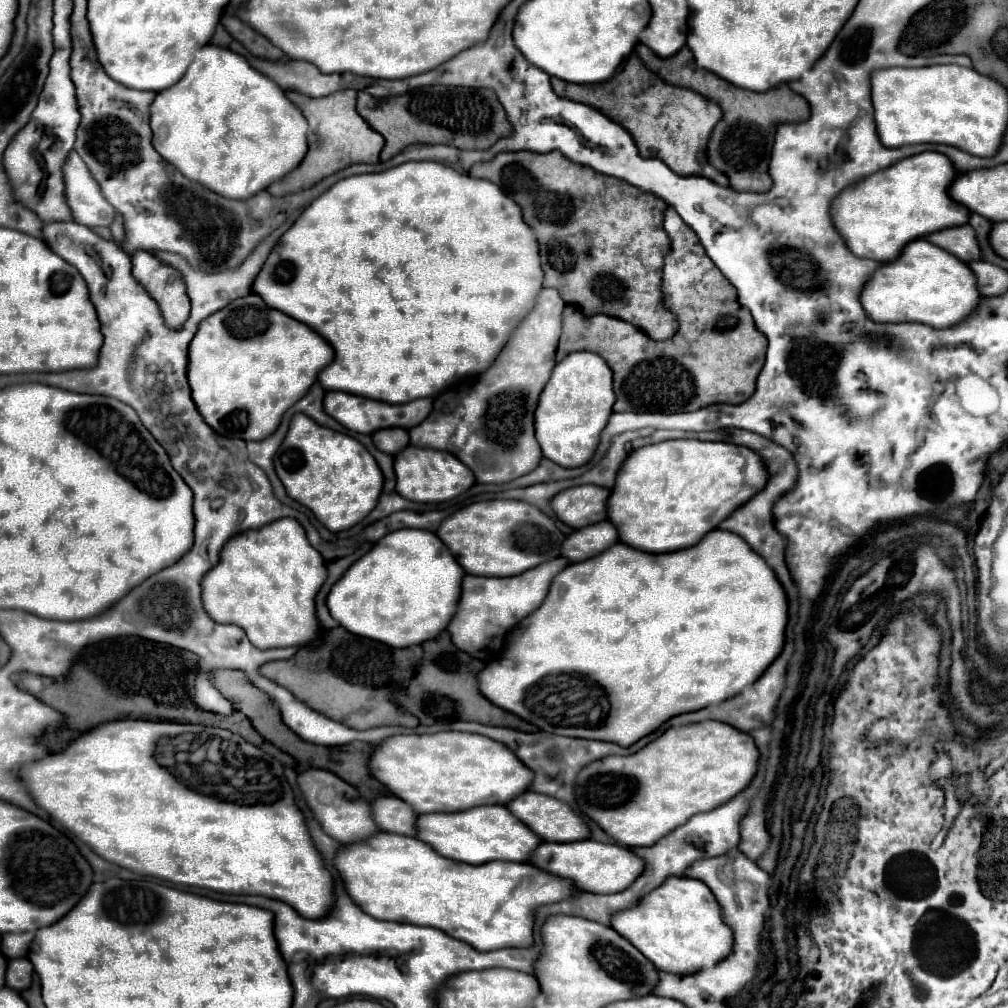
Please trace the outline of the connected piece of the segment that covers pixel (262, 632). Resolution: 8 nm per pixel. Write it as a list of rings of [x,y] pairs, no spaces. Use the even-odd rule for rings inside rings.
[[[294,518],[276,520],[260,530],[234,536],[220,554],[220,562],[202,580],[204,608],[218,624],[240,626],[256,648],[304,648],[316,642],[322,634],[318,628],[318,616],[314,616],[316,594],[328,578],[328,568],[318,550],[314,550],[306,538],[304,528]]]

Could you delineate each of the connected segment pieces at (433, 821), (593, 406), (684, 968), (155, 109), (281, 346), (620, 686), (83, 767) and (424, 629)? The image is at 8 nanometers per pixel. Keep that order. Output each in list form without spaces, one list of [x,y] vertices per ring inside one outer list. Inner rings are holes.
[[[478,806],[470,812],[456,814],[422,814],[418,818],[418,838],[434,846],[442,856],[466,864],[486,864],[492,860],[504,862],[530,862],[542,838],[530,832],[506,806]]]
[[[572,352],[562,362],[558,362],[552,370],[552,376],[548,384],[544,386],[540,394],[540,402],[536,408],[536,440],[540,442],[542,454],[556,462],[562,468],[578,468],[584,466],[596,452],[598,440],[602,430],[606,428],[610,416],[612,416],[612,404],[614,404],[614,392],[612,392],[612,372],[598,354],[594,352]]]
[[[670,878],[658,886],[638,908],[618,912],[612,928],[634,944],[658,970],[676,976],[700,972],[708,964],[722,962],[734,948],[734,932],[722,922],[722,908],[710,888],[694,878]]]
[[[212,44],[200,48],[182,80],[158,92],[150,110],[150,126],[154,132],[152,144],[156,152],[188,180],[198,182],[230,200],[248,200],[250,196],[266,190],[272,182],[298,168],[308,152],[308,120],[304,114],[286,98],[278,84],[262,76],[244,56],[228,48]]]
[[[252,292],[202,320],[190,344],[188,382],[198,412],[214,432],[240,440],[264,440],[278,428],[284,412],[306,396],[330,360],[334,350],[318,332],[268,308]]]
[[[712,530],[708,532],[694,548],[668,552],[668,554],[650,554],[644,550],[636,550],[628,544],[614,544],[614,548],[608,548],[596,558],[574,562],[568,568],[564,568],[556,578],[554,584],[544,600],[544,604],[526,616],[516,630],[510,631],[510,641],[504,644],[511,645],[510,654],[502,659],[486,662],[486,670],[480,674],[480,692],[490,698],[496,706],[536,724],[538,728],[560,734],[560,736],[574,736],[574,738],[592,738],[592,740],[606,740],[616,742],[620,746],[632,746],[640,738],[652,734],[658,730],[666,720],[672,716],[702,710],[710,704],[718,704],[722,700],[728,700],[730,696],[738,696],[738,692],[744,692],[766,668],[780,656],[784,642],[786,642],[786,624],[788,624],[788,596],[786,590],[780,588],[778,578],[774,576],[774,570],[758,556],[752,548],[748,548],[746,540],[738,534],[730,534],[726,530]]]
[[[114,720],[100,724],[92,732],[80,736],[70,744],[68,750],[52,754],[44,760],[26,764],[24,768],[24,782],[34,796],[36,804],[44,808],[52,818],[56,818],[60,824],[64,824],[68,830],[72,830],[82,842],[86,842],[98,856],[124,866],[132,872],[154,876],[172,884],[184,884],[184,886],[198,886],[214,892],[224,894],[258,894],[258,896],[270,896],[274,900],[282,900],[284,904],[290,904],[300,916],[306,916],[308,920],[316,920],[318,916],[326,916],[330,912],[330,904],[334,904],[334,878],[328,872],[312,836],[306,824],[304,814],[296,806],[294,792],[284,776],[284,764],[280,764],[274,756],[266,754],[258,746],[246,742],[240,734],[234,734],[230,730],[212,728],[212,726],[200,726],[200,724],[178,724],[178,722],[150,722],[150,720]]]
[[[402,528],[386,534],[368,554],[356,560],[332,586],[326,604],[332,618],[348,632],[378,640],[392,648],[410,648],[434,640],[446,630],[450,616],[454,616],[454,608],[458,608],[458,586],[462,586],[462,576],[466,576],[466,572],[458,568],[454,556],[446,552],[446,546],[434,536],[434,532]]]

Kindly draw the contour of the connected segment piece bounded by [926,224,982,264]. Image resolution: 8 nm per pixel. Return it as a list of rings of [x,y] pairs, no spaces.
[[[966,224],[962,228],[948,228],[942,232],[934,232],[934,236],[926,236],[926,240],[948,250],[950,254],[954,254],[956,258],[960,258],[968,264],[974,260],[982,260],[982,250],[978,248],[978,240],[976,240],[974,228],[970,228],[970,224]]]

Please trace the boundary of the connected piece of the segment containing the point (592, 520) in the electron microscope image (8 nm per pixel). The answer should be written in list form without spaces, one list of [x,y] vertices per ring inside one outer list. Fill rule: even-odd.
[[[574,486],[552,498],[552,508],[564,524],[584,528],[608,518],[610,490],[602,486]]]

